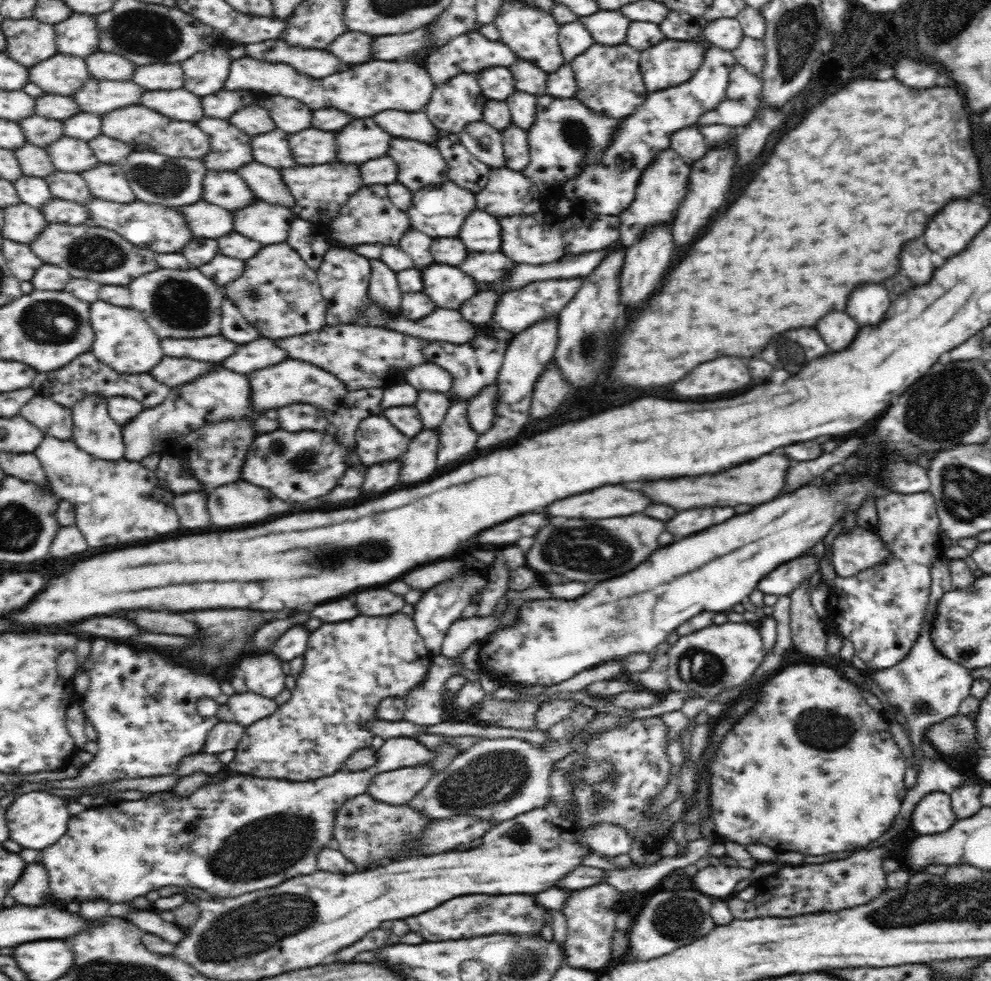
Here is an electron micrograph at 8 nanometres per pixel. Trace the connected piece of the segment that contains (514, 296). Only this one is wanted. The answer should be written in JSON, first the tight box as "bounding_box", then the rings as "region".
{"bounding_box":[493,277,583,335],"region":[[[578,277],[536,280],[521,290],[502,293],[493,314],[495,325],[504,330],[509,330],[515,335],[526,330],[529,326],[535,325],[539,320],[558,317],[559,312],[576,296],[582,281],[583,278]]]}

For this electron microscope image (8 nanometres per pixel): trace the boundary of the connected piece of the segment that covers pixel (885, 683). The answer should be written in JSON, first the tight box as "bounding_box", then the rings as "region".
{"bounding_box":[866,625,974,760],"region":[[[927,625],[920,630],[918,641],[904,661],[888,669],[866,673],[888,696],[890,706],[896,709],[898,715],[906,717],[911,728],[909,737],[912,751],[920,760],[924,756],[920,744],[924,740],[926,728],[930,724],[938,724],[958,714],[960,704],[970,696],[974,681],[969,669],[945,658],[934,647]]]}

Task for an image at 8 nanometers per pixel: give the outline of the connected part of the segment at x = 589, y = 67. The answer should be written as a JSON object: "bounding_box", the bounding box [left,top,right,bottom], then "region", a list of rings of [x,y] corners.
{"bounding_box":[569,42,649,118],"region":[[[625,42],[616,46],[594,43],[569,64],[578,87],[573,97],[581,100],[584,106],[596,114],[606,114],[610,118],[630,116],[649,93],[641,75],[640,57],[640,51]]]}

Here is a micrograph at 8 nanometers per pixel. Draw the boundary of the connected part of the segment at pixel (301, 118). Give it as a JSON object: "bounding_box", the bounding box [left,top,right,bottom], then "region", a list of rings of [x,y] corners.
{"bounding_box":[261,95,311,134],"region":[[[270,95],[261,107],[271,114],[277,128],[288,134],[300,132],[311,126],[311,108],[295,98]]]}

